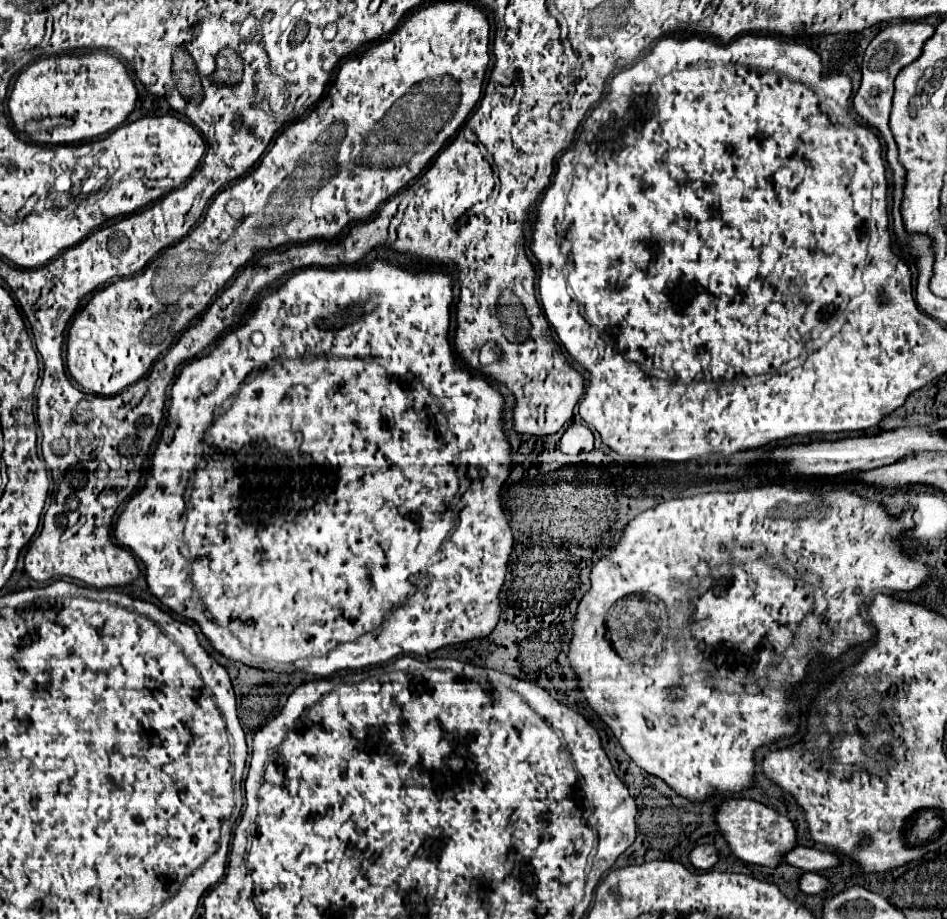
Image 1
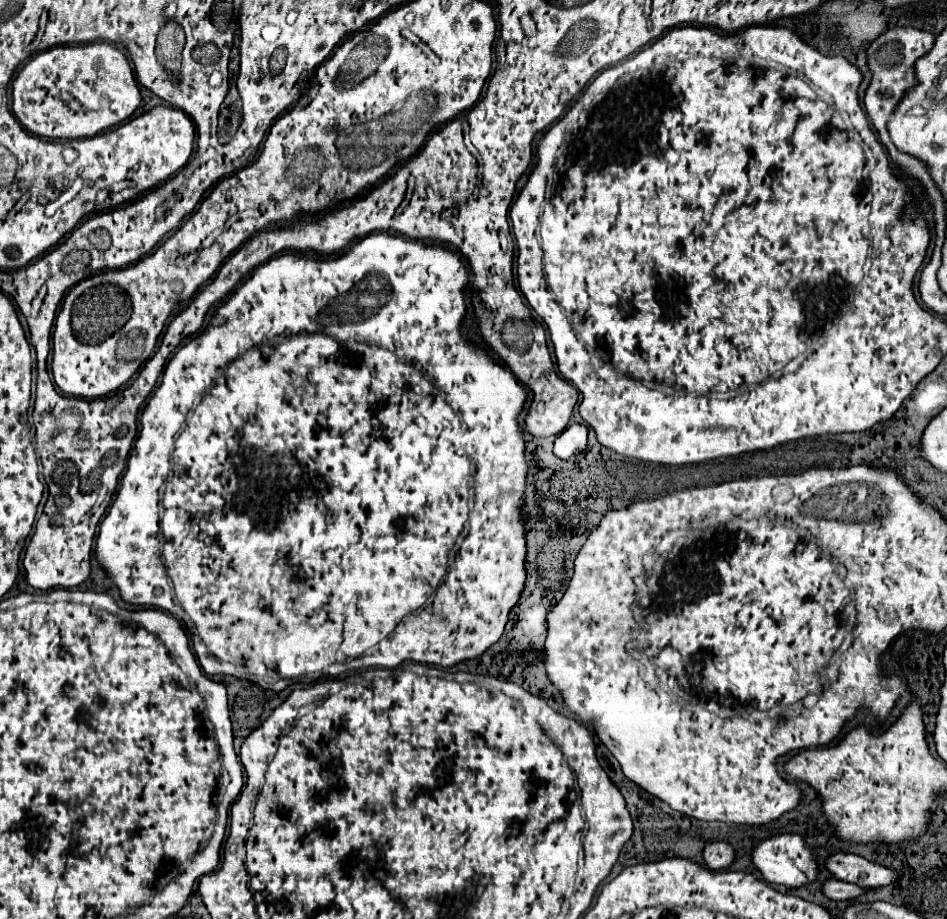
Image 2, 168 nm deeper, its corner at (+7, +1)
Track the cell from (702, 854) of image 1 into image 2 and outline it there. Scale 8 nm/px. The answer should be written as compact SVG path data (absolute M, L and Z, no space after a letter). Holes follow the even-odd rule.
M712 842L704 848L702 858L710 870L722 870L722 868L730 866L730 862L734 858L734 850L726 842Z

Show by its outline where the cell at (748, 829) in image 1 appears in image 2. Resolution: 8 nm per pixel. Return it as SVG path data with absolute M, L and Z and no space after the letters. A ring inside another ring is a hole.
M786 832L772 834L754 846L750 856L752 856L752 864L760 870L764 880L772 884L784 884L788 888L798 888L806 882L812 882L818 872L818 864L814 860L812 850L806 848L804 840L798 834L786 834Z

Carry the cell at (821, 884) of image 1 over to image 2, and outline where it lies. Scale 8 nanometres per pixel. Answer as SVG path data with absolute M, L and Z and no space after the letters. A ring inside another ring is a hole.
M830 878L822 884L822 892L824 892L824 896L828 896L832 900L852 900L852 898L858 898L864 890L860 886L850 884L850 882Z

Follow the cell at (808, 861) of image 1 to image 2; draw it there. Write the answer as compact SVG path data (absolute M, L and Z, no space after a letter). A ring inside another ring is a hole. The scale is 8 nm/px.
M836 852L836 854L826 858L824 866L834 878L858 884L862 888L888 886L896 880L894 870L890 870L886 866L880 866L880 864L874 864L874 862L868 862L866 858L854 856L854 854Z

